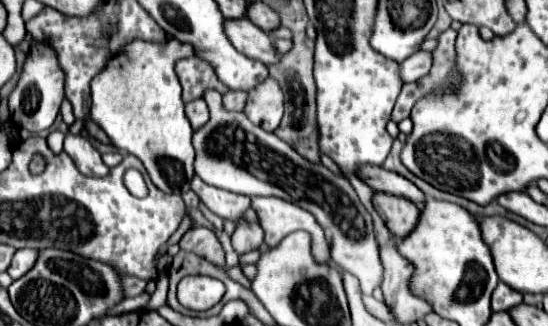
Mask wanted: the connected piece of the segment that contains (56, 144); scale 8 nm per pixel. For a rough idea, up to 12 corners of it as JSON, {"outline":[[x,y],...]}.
{"outline":[[53,131],[47,137],[50,149],[63,151],[65,134]]}

